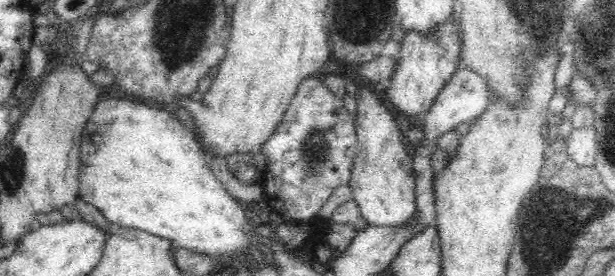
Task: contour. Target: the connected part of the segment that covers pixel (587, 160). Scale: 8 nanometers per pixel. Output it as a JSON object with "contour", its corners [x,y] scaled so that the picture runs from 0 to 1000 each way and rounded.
{"contour":[[[969,464],[930,467],[919,522],[920,551],[941,605],[964,605],[969,562]]]}

